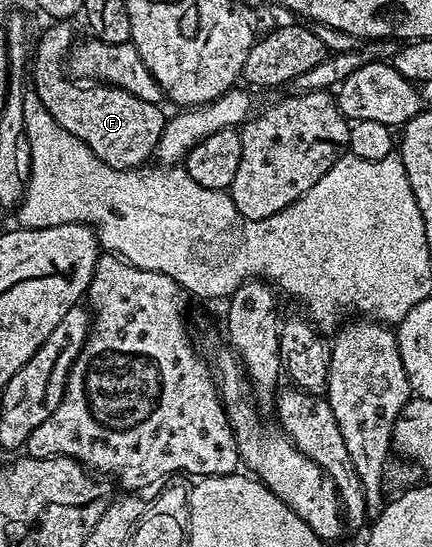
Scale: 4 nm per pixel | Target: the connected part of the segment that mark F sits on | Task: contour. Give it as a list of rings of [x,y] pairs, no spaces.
[[[57,20],[49,25],[53,26],[47,27],[42,32],[38,42],[36,39],[35,49],[31,54],[31,89],[37,93],[37,98],[43,104],[43,108],[47,108],[47,112],[52,118],[60,126],[67,128],[67,132],[71,132],[71,136],[79,136],[79,140],[83,140],[83,144],[87,144],[87,148],[91,148],[91,152],[95,152],[95,156],[99,156],[99,160],[103,160],[103,164],[116,170],[144,167],[156,155],[157,145],[163,136],[167,114],[160,110],[162,107],[158,103],[139,100],[139,96],[118,86],[104,84],[76,86],[72,82],[74,79],[67,73],[66,65],[65,68],[63,66],[63,58],[68,57],[70,48],[74,45],[70,23],[65,20]]]

